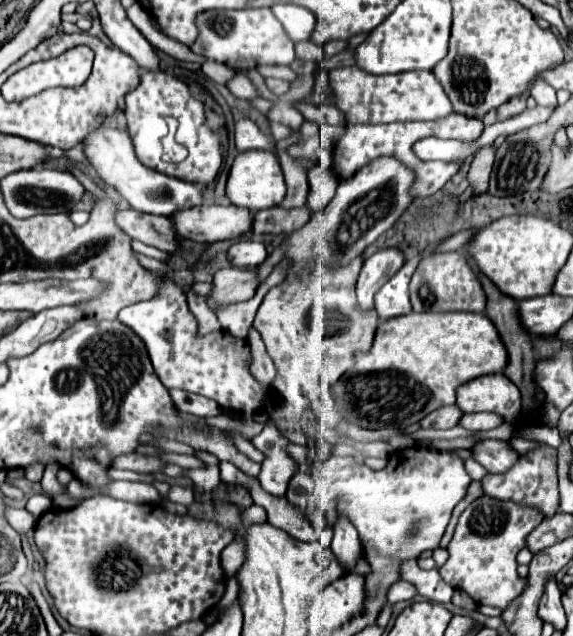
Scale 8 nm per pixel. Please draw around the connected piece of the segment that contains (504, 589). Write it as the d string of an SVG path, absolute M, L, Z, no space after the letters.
M481 496L471 502L459 516L455 534L447 546L449 558L439 568L439 574L453 588L465 590L477 604L505 610L511 600L523 594L527 580L519 576L515 556L525 546L527 534L543 520L533 508L503 502L491 496Z

